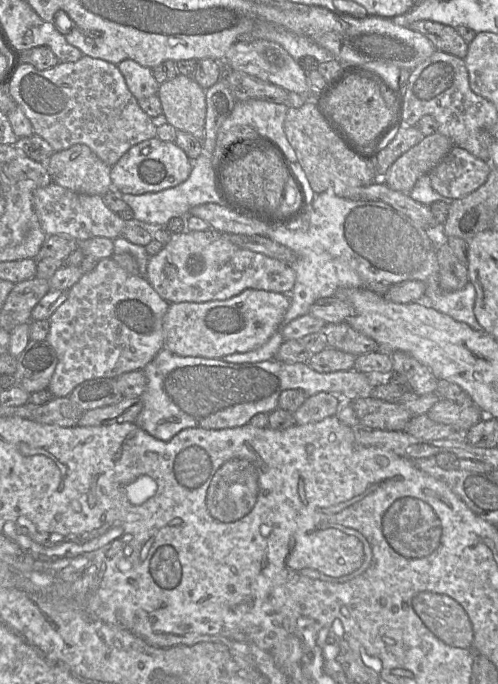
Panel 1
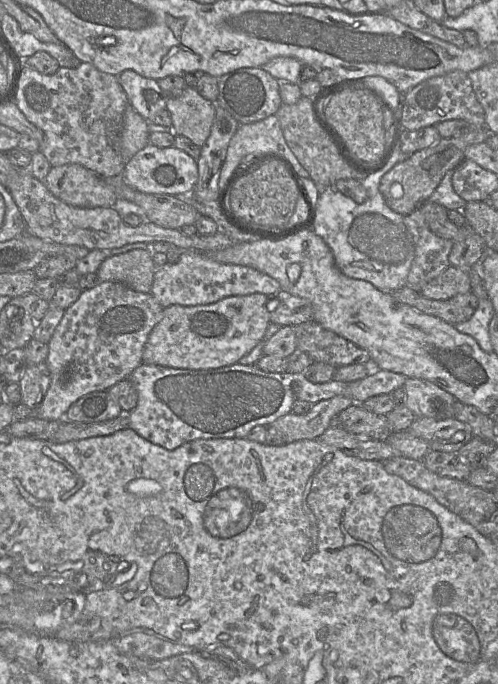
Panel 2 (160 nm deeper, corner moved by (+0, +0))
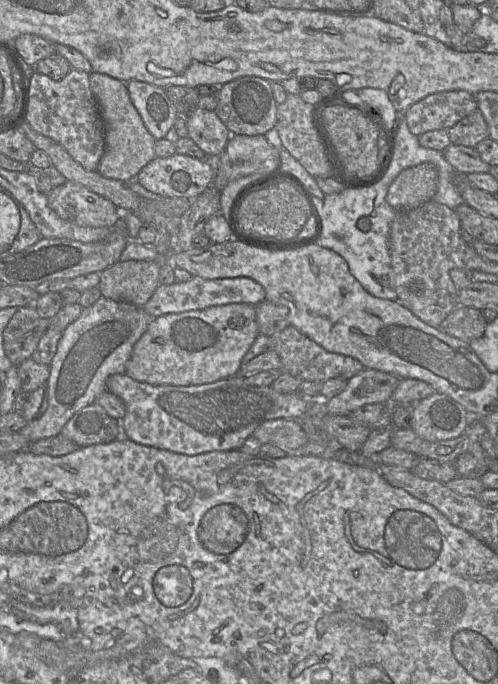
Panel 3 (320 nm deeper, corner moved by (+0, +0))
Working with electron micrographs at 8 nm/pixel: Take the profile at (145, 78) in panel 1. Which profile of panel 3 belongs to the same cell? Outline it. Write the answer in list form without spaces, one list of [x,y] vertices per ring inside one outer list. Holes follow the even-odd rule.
[[[130,80],[126,85],[147,130],[156,140],[165,138],[178,114],[164,89],[138,80]]]

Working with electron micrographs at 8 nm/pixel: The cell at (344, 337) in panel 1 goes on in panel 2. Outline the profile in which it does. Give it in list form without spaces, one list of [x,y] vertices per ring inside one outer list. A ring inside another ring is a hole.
[[[315,321],[296,326],[296,344],[297,349],[309,354],[313,361],[324,362],[336,368],[350,364],[371,364],[371,356],[366,349],[324,328]]]

